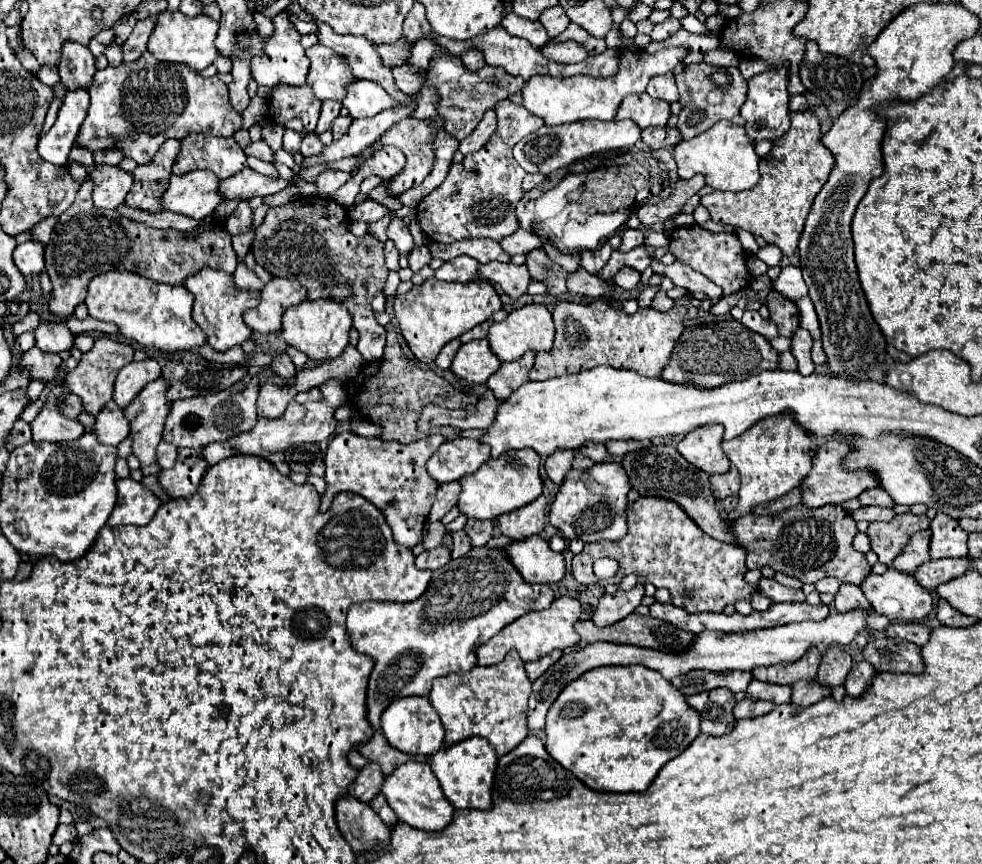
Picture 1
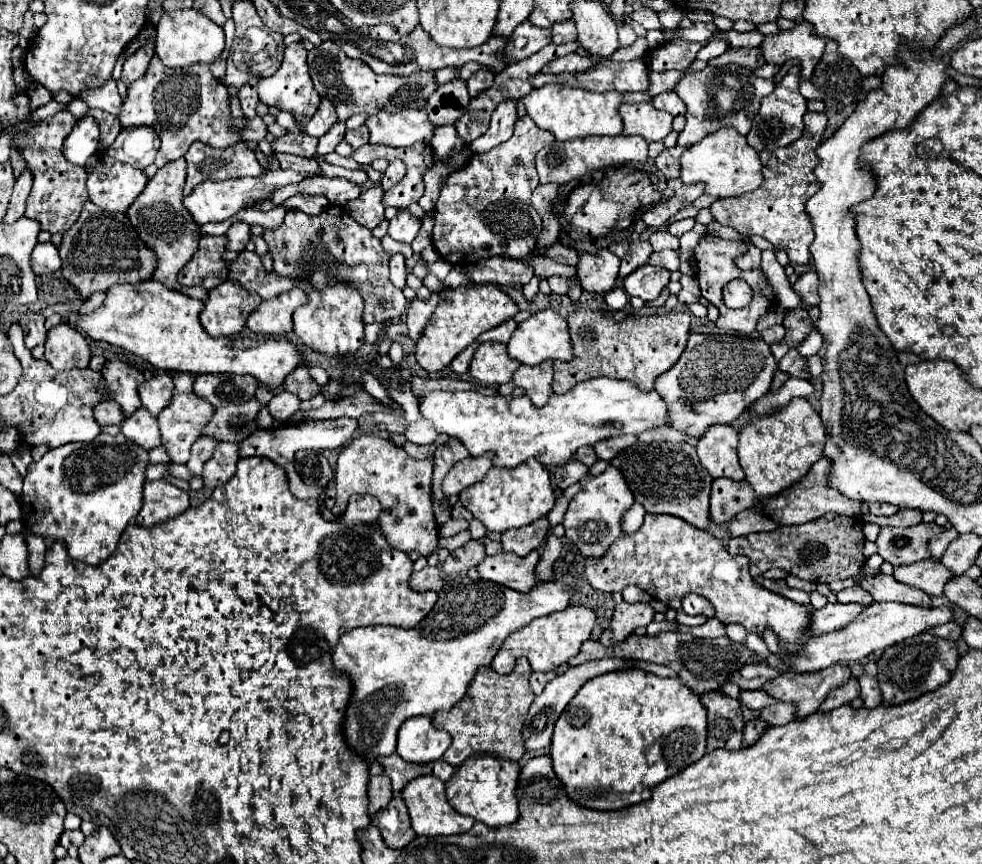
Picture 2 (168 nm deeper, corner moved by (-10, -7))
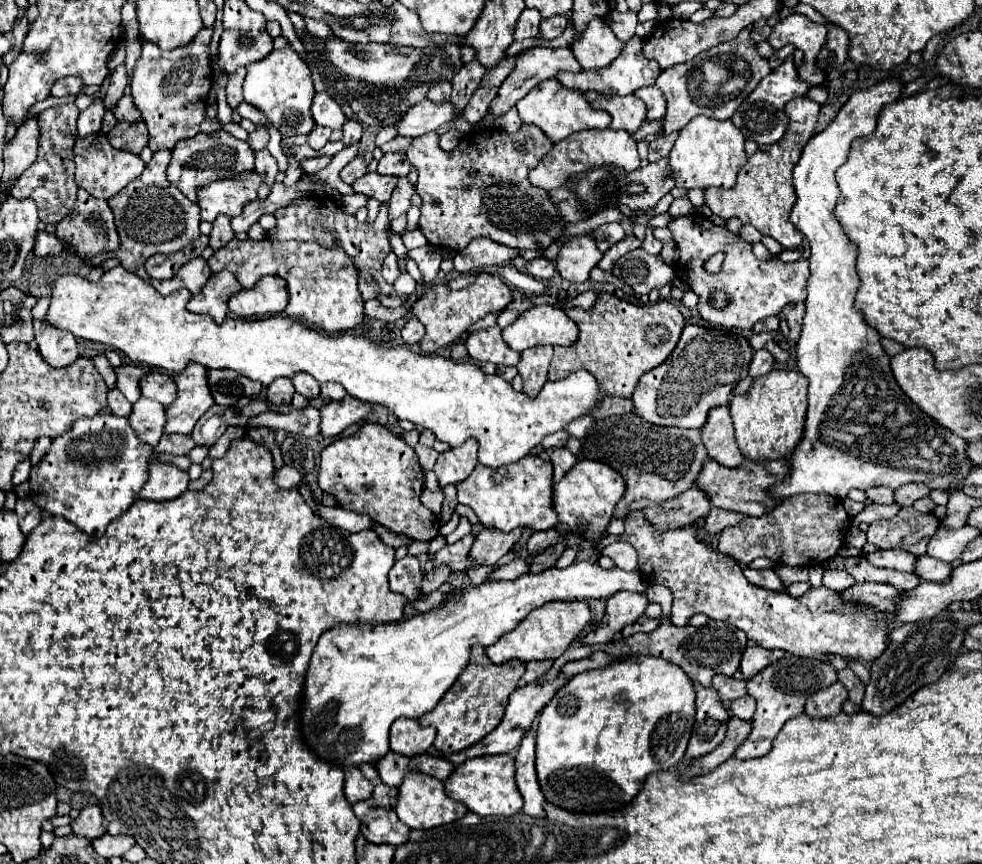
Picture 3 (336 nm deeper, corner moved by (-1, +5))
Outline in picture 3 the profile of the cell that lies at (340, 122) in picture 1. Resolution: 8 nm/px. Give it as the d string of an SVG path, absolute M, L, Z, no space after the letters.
M349 119L349 121L345 123L345 127L343 127L343 139L341 139L341 141L349 147L349 145L359 143L361 137L363 137L363 125L359 125L359 121Z

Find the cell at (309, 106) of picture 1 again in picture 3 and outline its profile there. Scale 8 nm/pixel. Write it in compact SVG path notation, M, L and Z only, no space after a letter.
M317 93L313 99L313 119L317 125L323 127L331 127L331 129L341 129L343 123L347 121L345 113L341 111L341 107L327 95L327 93Z

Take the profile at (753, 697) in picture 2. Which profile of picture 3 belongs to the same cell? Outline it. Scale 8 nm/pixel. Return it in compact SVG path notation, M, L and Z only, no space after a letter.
M715 675L713 687L719 693L719 699L723 703L731 703L731 701L747 695L745 681L739 681L739 679L733 679L733 677L727 677L727 675Z

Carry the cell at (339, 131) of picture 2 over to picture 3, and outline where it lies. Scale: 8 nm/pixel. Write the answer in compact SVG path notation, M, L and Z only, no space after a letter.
M317 127L317 129L313 129L313 133L309 135L307 143L311 145L311 149L321 151L321 149L325 147L325 143L329 141L329 137L331 137L331 129L327 129L327 127Z

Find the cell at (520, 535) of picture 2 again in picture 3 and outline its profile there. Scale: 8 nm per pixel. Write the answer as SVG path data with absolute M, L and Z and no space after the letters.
M483 529L475 535L469 557L477 565L495 565L519 541L521 531L523 529L515 529L515 533L495 533L495 529Z

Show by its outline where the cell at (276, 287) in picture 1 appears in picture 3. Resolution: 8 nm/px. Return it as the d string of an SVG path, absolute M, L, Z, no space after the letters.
M261 277L251 289L243 289L229 301L229 311L237 317L263 317L283 313L289 293L287 283L281 277Z

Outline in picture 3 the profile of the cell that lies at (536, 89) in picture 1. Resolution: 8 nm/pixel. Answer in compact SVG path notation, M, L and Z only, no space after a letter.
M547 79L543 83L539 83L535 89L531 89L517 103L517 111L519 111L519 117L523 123L539 127L551 139L551 143L559 143L559 141L567 139L569 135L583 131L583 129L607 129L611 123L611 117L607 113L591 109L591 105L583 93L575 93L573 89L563 87L557 79Z

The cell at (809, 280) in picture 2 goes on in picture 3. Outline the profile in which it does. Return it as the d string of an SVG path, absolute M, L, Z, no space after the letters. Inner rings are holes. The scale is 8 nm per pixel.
M677 217L669 223L669 231L673 233L673 239L679 247L679 261L675 265L677 277L685 281L691 287L691 291L697 293L697 311L707 323L727 329L751 329L757 321L763 321L769 315L779 315L785 305L805 301L805 287L809 277L807 259L783 263L777 257L771 257L767 261L761 261L753 255L751 243L741 241L735 233L727 231L725 227L713 225L705 217ZM717 251L725 253L725 263L717 275L709 275L703 269L703 263ZM713 289L723 289L731 295L731 303L725 309L715 309L707 303L709 293Z

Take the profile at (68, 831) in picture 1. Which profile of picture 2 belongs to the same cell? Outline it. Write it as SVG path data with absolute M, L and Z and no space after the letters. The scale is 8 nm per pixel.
M76 829L76 831L64 831L62 833L62 837L60 837L60 845L62 847L70 847L70 845L76 845L76 847L80 847L82 845L82 841L84 841L84 833L80 831L80 829Z

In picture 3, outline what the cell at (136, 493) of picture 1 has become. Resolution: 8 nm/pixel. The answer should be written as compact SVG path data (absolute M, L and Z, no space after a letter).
M153 461L149 471L149 481L139 491L139 497L149 501L177 499L187 489L187 483L189 483L187 471L175 467L173 463Z

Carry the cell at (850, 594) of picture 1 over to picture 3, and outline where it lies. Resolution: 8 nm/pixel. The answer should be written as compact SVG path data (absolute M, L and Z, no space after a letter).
M825 569L823 585L829 587L829 589L835 589L835 591L843 591L843 589L849 589L851 585L855 585L855 581L851 581L851 575L847 571Z

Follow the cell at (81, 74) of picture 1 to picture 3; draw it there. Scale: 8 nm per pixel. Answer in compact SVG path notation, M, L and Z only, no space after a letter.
M129 93L119 101L119 105L115 105L115 117L117 117L117 121L129 121L129 123L143 121L141 111L137 107L133 107L133 99Z

